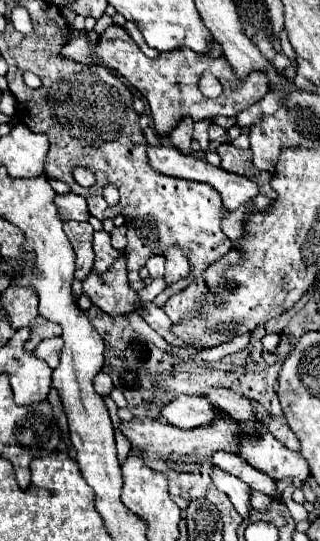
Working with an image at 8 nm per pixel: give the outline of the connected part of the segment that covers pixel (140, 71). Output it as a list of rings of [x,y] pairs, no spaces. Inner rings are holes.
[[[111,25],[105,29],[105,33],[99,37],[95,53],[105,67],[115,69],[135,89],[139,89],[141,95],[147,97],[147,103],[149,103],[149,109],[153,115],[153,123],[155,123],[155,131],[159,135],[167,135],[177,125],[177,121],[183,117],[193,117],[193,121],[213,119],[217,115],[235,117],[239,111],[245,111],[247,107],[251,107],[253,103],[263,99],[263,95],[269,91],[265,71],[253,71],[247,79],[241,81],[223,55],[205,57],[205,55],[193,53],[191,49],[175,49],[169,53],[161,53],[155,59],[149,59],[137,47],[137,43],[131,39],[131,35],[119,25]],[[203,73],[215,75],[219,79],[219,83],[223,85],[223,93],[217,99],[207,99],[199,91],[199,77]]]

